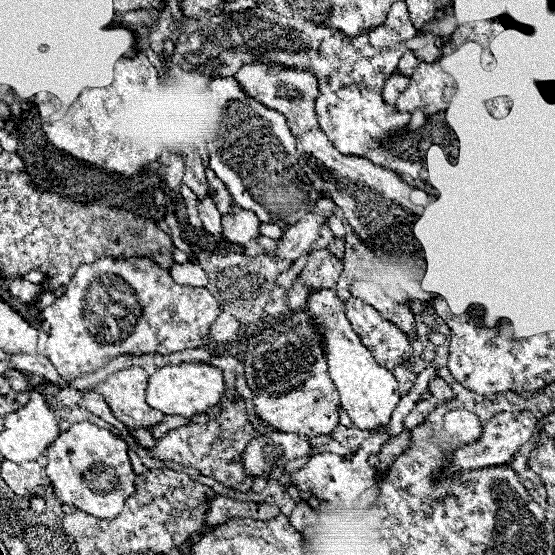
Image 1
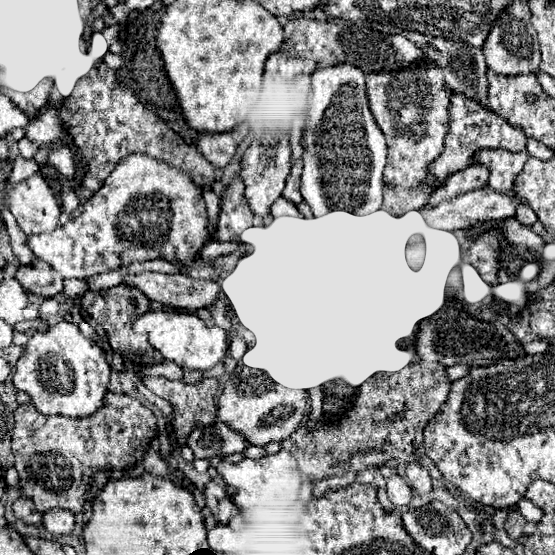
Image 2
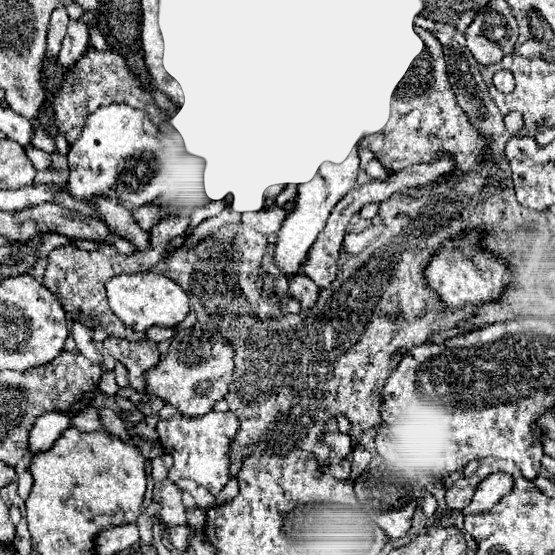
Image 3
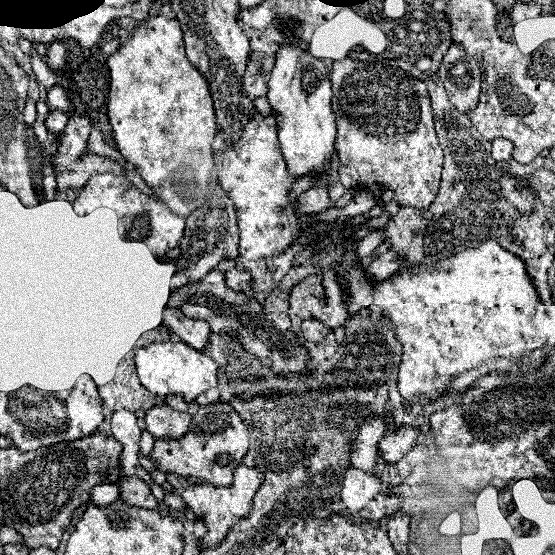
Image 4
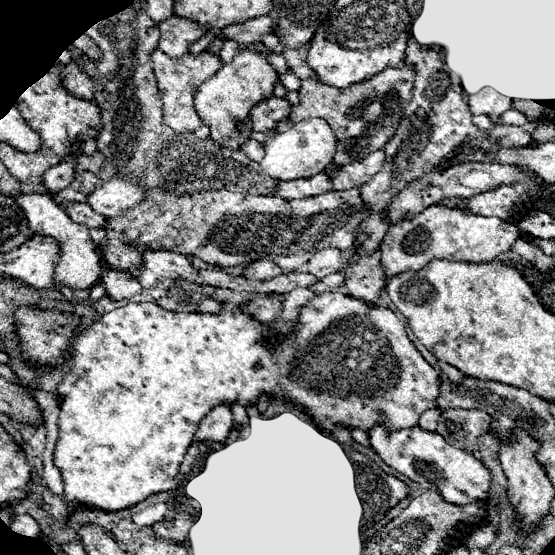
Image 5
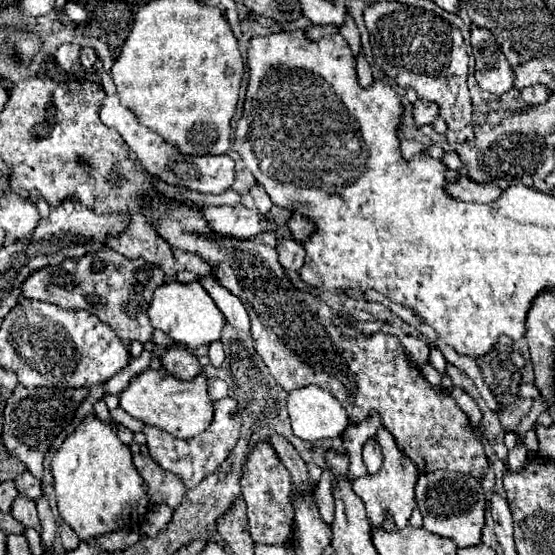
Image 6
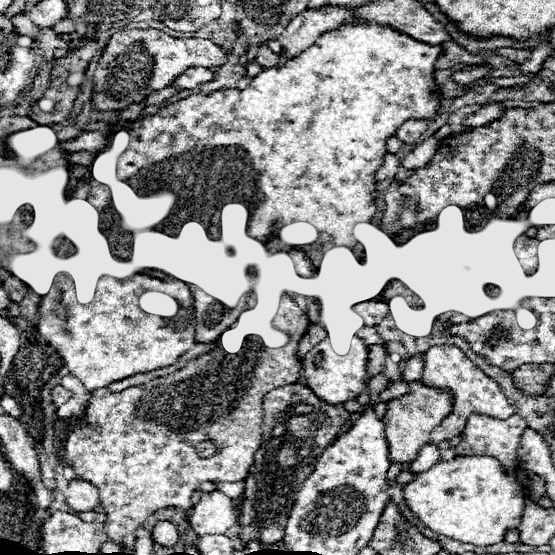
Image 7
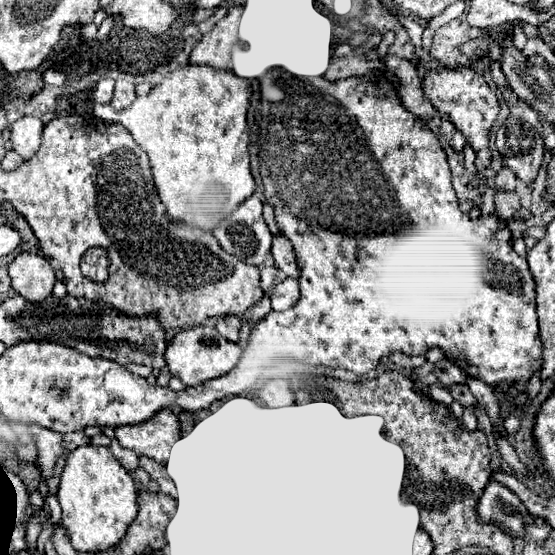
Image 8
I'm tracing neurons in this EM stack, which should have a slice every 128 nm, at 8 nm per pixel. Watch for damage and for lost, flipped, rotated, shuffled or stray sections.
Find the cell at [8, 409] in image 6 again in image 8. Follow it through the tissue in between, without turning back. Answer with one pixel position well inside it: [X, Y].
[50, 445]

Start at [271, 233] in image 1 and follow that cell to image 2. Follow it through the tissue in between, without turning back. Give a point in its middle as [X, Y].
[304, 208]

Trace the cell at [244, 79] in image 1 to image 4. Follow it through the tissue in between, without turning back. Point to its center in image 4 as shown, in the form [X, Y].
[387, 142]

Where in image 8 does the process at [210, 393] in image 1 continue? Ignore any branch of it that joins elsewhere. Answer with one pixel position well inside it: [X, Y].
[195, 356]

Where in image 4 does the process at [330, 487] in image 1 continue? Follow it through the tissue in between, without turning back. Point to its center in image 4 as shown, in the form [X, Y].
[220, 508]

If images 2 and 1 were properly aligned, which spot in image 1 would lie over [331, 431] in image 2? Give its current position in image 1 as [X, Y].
[361, 401]

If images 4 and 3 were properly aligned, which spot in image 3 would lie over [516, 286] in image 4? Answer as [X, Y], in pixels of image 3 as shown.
[519, 259]

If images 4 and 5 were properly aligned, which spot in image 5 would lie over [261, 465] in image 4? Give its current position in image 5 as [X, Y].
[176, 145]

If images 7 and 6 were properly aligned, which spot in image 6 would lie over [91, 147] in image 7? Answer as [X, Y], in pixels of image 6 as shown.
[338, 18]

